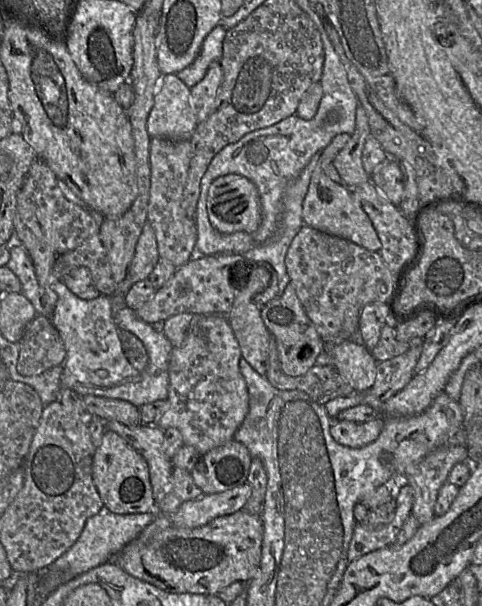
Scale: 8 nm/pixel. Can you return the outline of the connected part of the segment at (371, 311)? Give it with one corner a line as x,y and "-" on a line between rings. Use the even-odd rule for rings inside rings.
391,298
386,302
373,302
365,305
360,313
359,327
363,345
372,352
380,339
381,330
395,320

